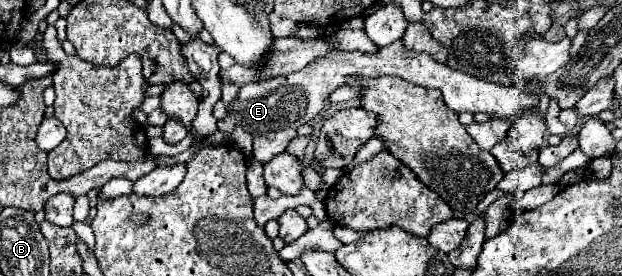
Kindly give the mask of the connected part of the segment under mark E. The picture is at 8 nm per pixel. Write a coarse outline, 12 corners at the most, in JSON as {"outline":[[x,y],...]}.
{"outline":[[402,41],[332,51],[240,87],[218,129],[286,151],[348,77],[440,89],[456,113],[514,117],[538,97],[450,69]]}

